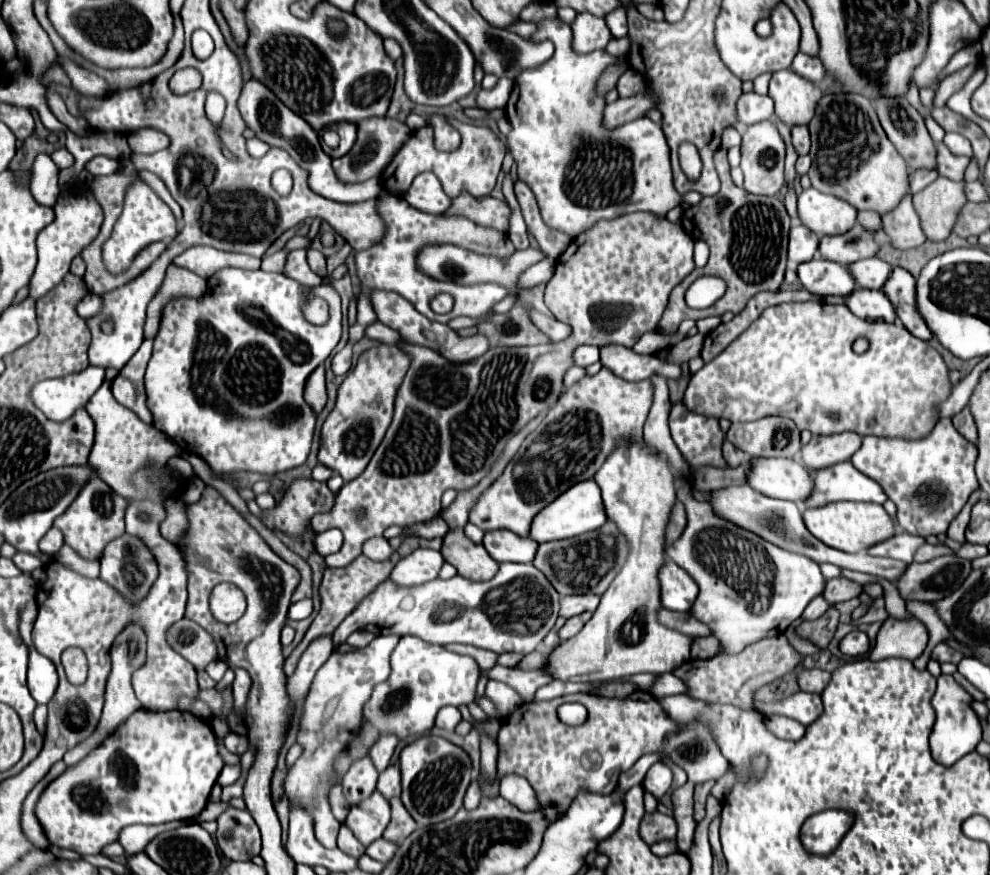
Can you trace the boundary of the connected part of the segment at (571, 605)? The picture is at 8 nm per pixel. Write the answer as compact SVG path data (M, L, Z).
M586 594L586 596L564 596L560 600L560 616L562 618L572 618L576 614L582 614L586 610L594 612L598 608L600 598L594 594Z

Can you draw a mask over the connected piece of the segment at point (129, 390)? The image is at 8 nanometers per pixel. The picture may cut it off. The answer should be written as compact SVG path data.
M146 338L138 352L128 360L128 364L120 370L120 374L112 382L112 394L114 398L136 412L146 424L152 424L152 414L146 406L146 388L144 388L144 372L146 364L152 354L154 338Z

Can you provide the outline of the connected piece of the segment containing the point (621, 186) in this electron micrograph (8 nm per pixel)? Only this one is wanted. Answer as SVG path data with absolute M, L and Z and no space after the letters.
M560 18L540 20L530 40L550 40L556 50L552 58L546 60L546 64L540 64L538 68L526 68L520 72L520 76L516 76L514 90L506 104L506 118L512 130L506 134L504 144L518 166L518 178L532 188L546 224L570 236L578 236L598 220L618 218L628 212L646 210L658 216L666 216L668 210L680 204L680 194L672 184L670 150L662 126L652 122L648 116L626 122L614 130L608 130L602 124L606 98L598 92L598 80L612 64L630 68L628 58L610 56L606 50L594 50L588 54L574 52L572 26Z

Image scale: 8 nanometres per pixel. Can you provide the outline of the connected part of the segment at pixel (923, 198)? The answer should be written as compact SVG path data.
M938 176L930 186L914 194L914 208L922 220L926 238L934 242L946 240L964 202L966 196L962 182L954 182L944 176Z

